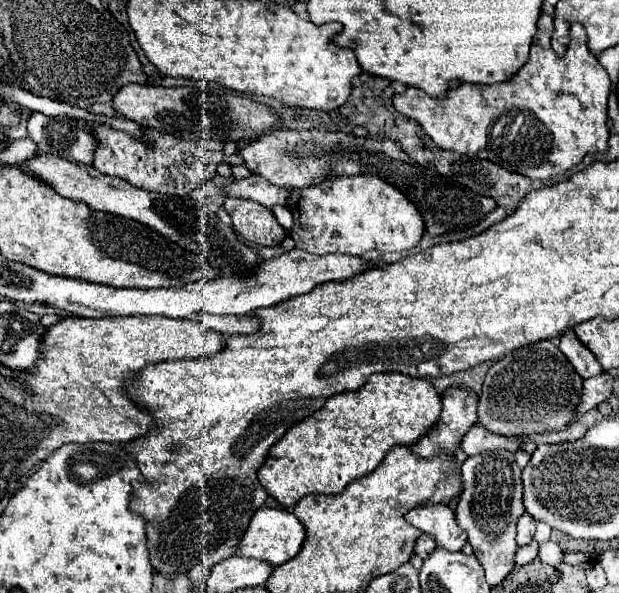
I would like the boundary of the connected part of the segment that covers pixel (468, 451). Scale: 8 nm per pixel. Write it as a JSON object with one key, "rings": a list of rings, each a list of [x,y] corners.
{"rings":[[[473,426],[465,438],[463,438],[463,452],[465,456],[475,456],[491,448],[507,448],[507,450],[519,450],[519,438],[505,438],[499,434],[493,434],[481,426]]]}

